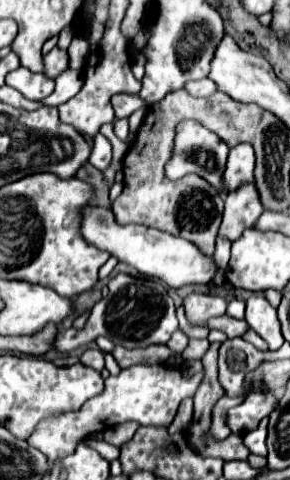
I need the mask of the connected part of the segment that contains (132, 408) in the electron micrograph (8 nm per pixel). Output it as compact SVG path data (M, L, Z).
M161 363L161 365L133 365L133 367L127 367L117 377L111 375L109 379L105 379L103 393L87 399L87 403L79 411L73 411L71 415L63 415L63 419L47 419L47 423L41 423L33 431L33 435L31 435L31 439L27 443L31 443L31 447L43 451L47 455L47 459L51 459L51 463L53 463L55 459L71 453L79 439L89 437L89 435L93 435L97 431L103 431L107 427L113 427L113 425L121 425L121 423L127 423L127 421L137 421L139 425L169 427L173 417L175 417L175 413L177 413L179 403L183 399L187 399L187 397L193 397L201 383L203 383L203 369L199 373L195 373L195 375L191 375L191 377L187 377L187 375L183 375L183 371L179 367L165 365L165 363Z

